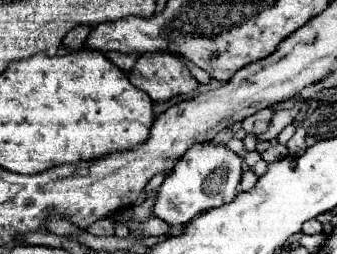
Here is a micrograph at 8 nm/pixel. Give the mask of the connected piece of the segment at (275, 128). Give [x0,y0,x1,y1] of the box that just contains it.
[258,95,304,141]

